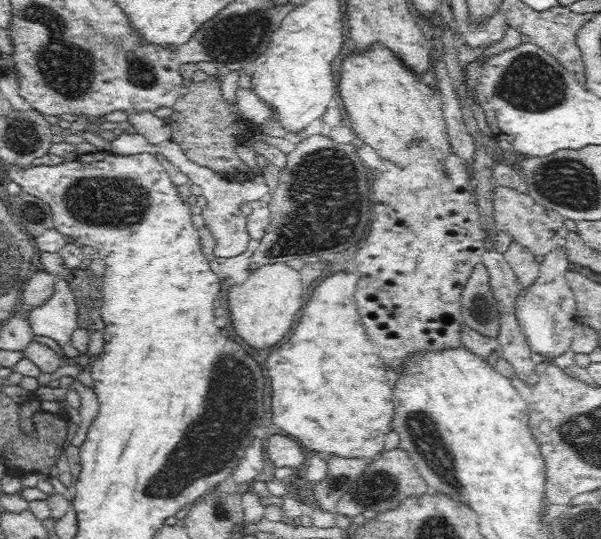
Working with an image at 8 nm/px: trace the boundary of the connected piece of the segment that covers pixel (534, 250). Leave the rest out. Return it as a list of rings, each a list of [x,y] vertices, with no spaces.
[[[497,185],[493,190],[494,224],[497,231],[508,232],[514,243],[525,246],[534,255],[545,255],[562,247],[568,232],[557,212],[536,202],[527,193]]]

